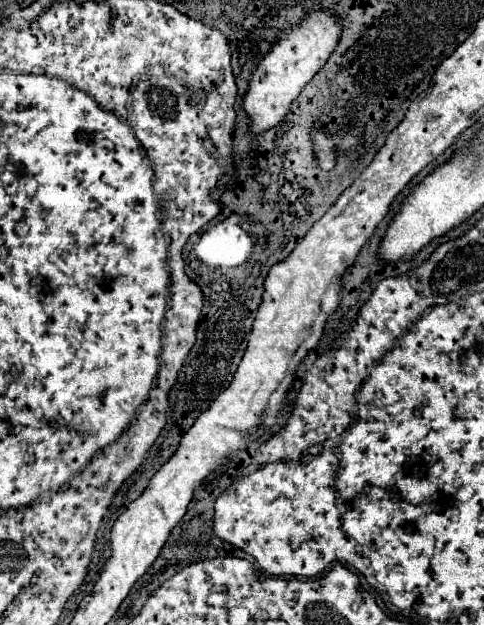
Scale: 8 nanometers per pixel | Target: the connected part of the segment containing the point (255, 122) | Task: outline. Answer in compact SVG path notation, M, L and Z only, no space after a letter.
M318 11L318 13L310 13L306 15L306 19L302 21L300 27L286 31L274 45L272 51L264 57L262 63L258 63L254 75L250 77L250 89L244 95L244 109L252 119L252 131L260 133L270 129L272 125L276 125L278 121L282 121L282 117L286 115L290 103L300 95L302 87L314 77L314 73L320 71L320 67L328 61L330 53L334 51L336 43L338 43L338 23L336 19L326 13L326 11Z

